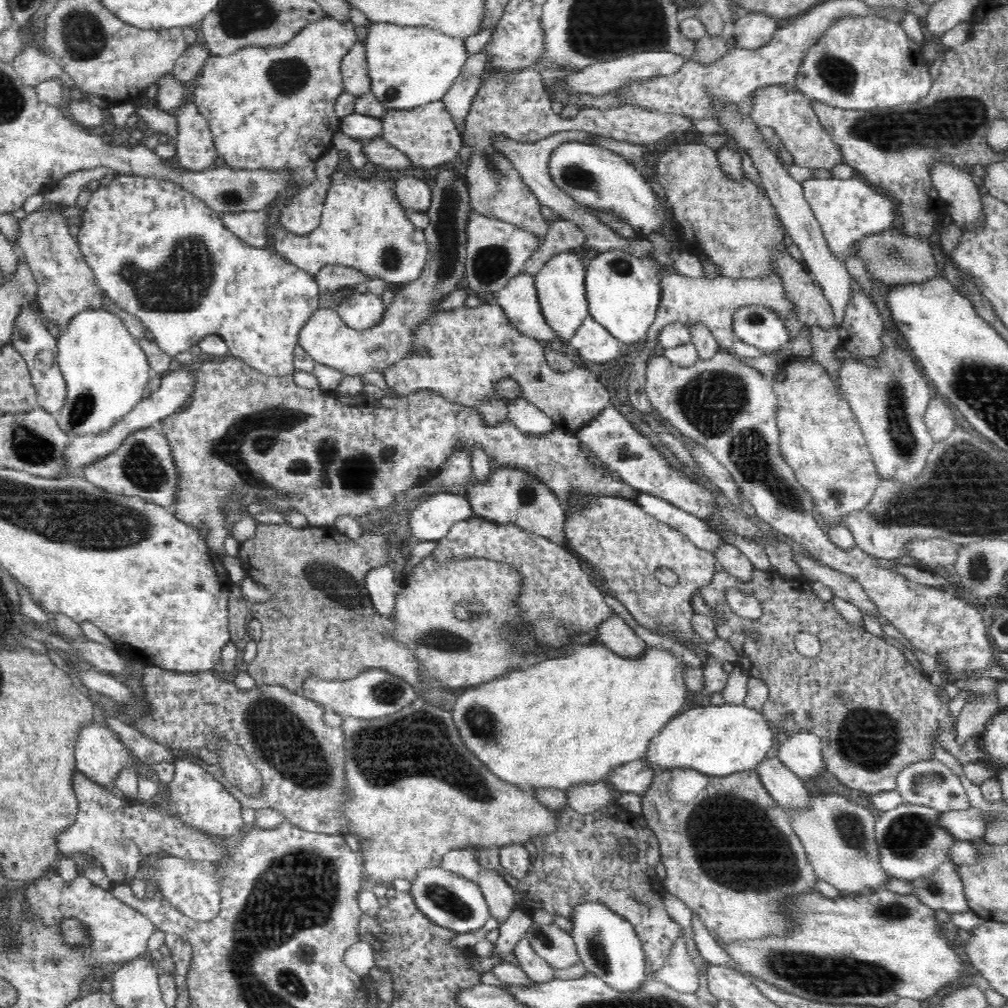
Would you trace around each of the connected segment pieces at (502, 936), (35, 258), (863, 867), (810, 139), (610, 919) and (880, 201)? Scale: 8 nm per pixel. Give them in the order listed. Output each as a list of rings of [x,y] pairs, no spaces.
[[[515,909],[510,914],[510,917],[504,923],[502,923],[502,926],[500,926],[499,928],[499,937],[494,943],[494,952],[492,952],[491,955],[499,958],[498,962],[496,962],[494,965],[497,965],[498,963],[504,961],[502,957],[505,954],[512,952],[514,948],[516,948],[516,942],[520,942],[522,938],[526,937],[526,932],[528,932],[528,930],[530,930],[530,927],[532,927],[534,924],[531,917],[531,915],[526,915],[523,911],[520,911],[519,909]]]
[[[38,209],[19,219],[20,234],[14,244],[37,281],[39,309],[54,325],[64,327],[82,312],[103,308],[107,300],[80,251],[77,237],[70,233],[71,221],[60,211]]]
[[[828,794],[828,796],[812,796],[812,800],[808,800],[806,810],[796,809],[791,814],[791,827],[799,836],[808,861],[812,863],[819,878],[835,886],[842,896],[864,895],[881,890],[890,879],[880,865],[880,850],[875,841],[876,818],[877,814],[873,810],[866,810],[864,803],[861,802],[859,806],[856,806],[853,795],[842,798],[840,794]]]
[[[771,84],[756,88],[750,97],[753,98],[751,119],[758,125],[774,129],[781,145],[793,156],[796,165],[824,170],[845,162],[838,144],[830,138],[828,131],[820,123],[814,112],[813,103],[806,95],[795,91],[794,88]]]
[[[587,901],[576,906],[571,922],[569,933],[587,972],[620,992],[634,992],[646,982],[648,972],[641,939],[626,918],[614,913],[601,901]]]
[[[861,177],[808,179],[800,183],[803,195],[824,231],[828,247],[838,259],[844,260],[852,244],[865,236],[890,229],[892,222],[898,220],[898,212],[894,211],[894,201],[888,195],[876,191]]]

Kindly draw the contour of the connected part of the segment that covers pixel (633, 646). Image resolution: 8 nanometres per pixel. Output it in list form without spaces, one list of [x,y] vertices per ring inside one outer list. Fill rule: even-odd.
[[[608,616],[596,630],[596,640],[618,656],[638,657],[644,652],[644,641],[621,617]]]

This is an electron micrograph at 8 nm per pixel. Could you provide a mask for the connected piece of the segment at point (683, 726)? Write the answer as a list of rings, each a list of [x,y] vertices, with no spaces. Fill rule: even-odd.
[[[728,704],[715,706],[699,706],[684,711],[674,720],[669,720],[666,726],[652,737],[650,746],[643,757],[650,770],[666,771],[678,767],[686,767],[702,772],[703,775],[728,776],[740,771],[754,771],[754,768],[765,759],[766,752],[774,746],[774,734],[768,727],[768,720],[761,711],[750,709],[744,704]]]

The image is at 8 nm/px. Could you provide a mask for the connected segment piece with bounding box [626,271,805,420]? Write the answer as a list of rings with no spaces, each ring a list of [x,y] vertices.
[[[666,271],[664,278],[661,280],[664,286],[662,291],[662,299],[657,308],[656,317],[650,330],[648,330],[644,350],[639,353],[634,364],[630,369],[630,376],[626,381],[626,391],[628,402],[639,411],[656,420],[655,409],[652,408],[650,400],[646,394],[646,362],[648,362],[652,353],[659,350],[658,336],[660,330],[668,324],[698,324],[702,322],[712,332],[718,345],[723,350],[729,350],[731,345],[737,338],[729,332],[733,317],[742,306],[752,305],[761,306],[766,310],[774,310],[778,313],[778,317],[786,322],[786,329],[790,330],[790,339],[794,340],[802,329],[804,323],[800,322],[798,316],[795,315],[795,305],[784,296],[782,290],[782,279],[778,275],[772,274],[768,278],[752,278],[752,279],[732,279],[728,276],[704,277],[703,279],[690,279],[686,275],[676,275],[674,271]]]

